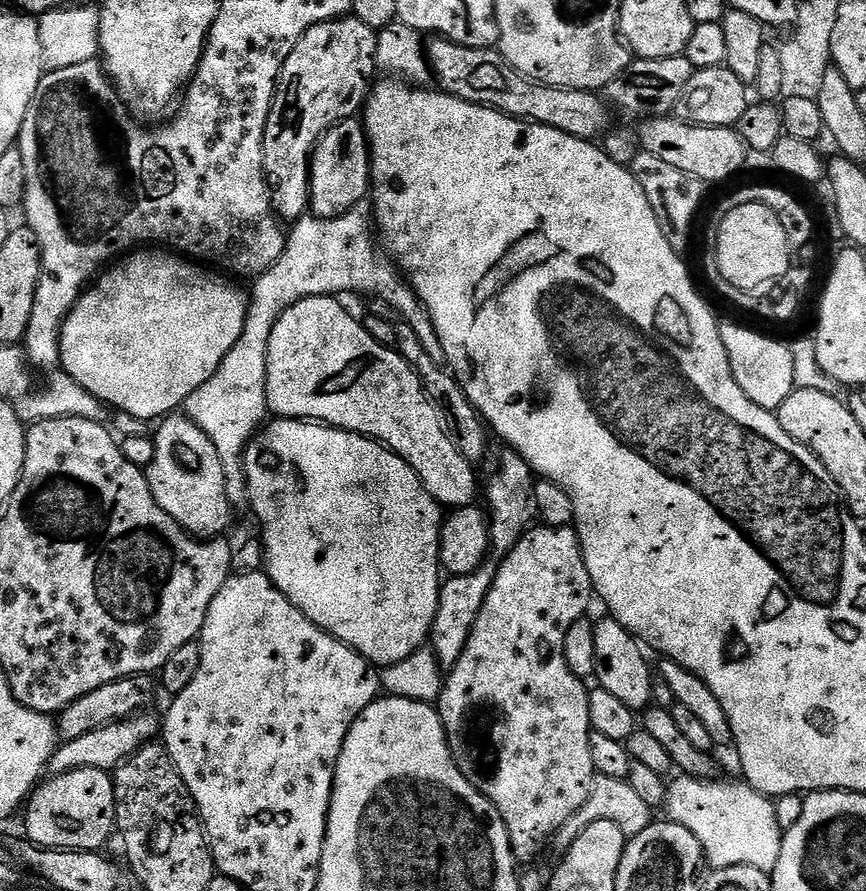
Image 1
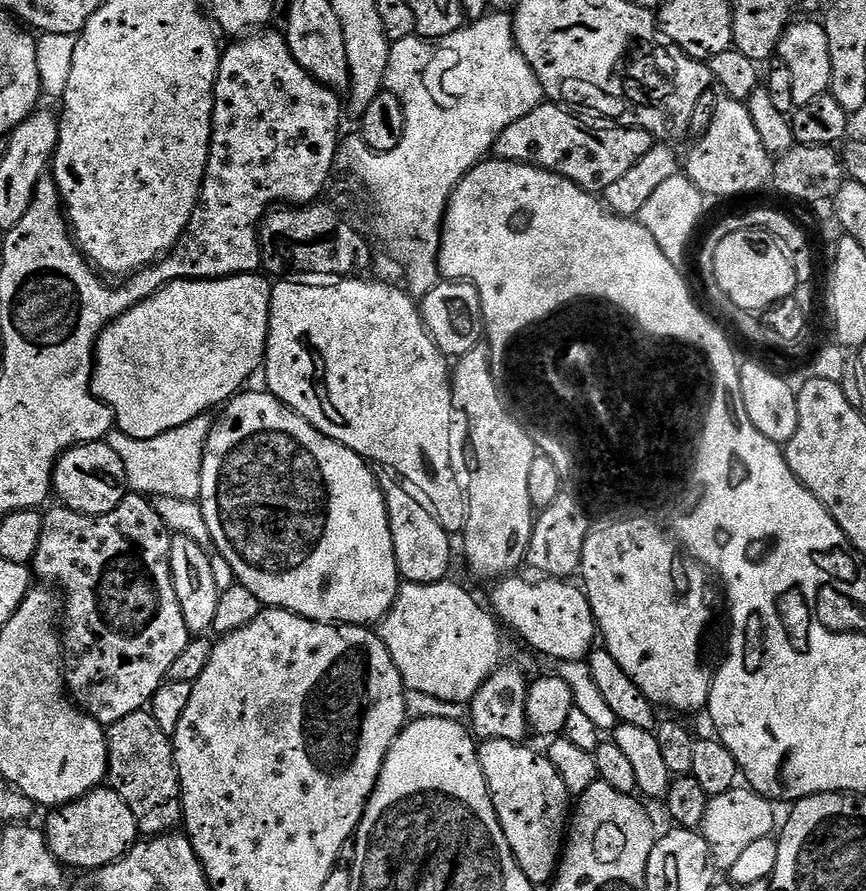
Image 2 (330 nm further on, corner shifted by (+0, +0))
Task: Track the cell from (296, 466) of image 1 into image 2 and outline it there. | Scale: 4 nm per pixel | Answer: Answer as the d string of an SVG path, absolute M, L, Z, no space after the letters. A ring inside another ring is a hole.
M267 390L248 391L241 391L223 405L222 411L219 413L221 416L215 417L202 458L202 490L199 503L209 527L211 547L226 558L235 579L242 586L246 586L246 590L250 590L250 594L258 597L261 605L269 608L285 608L288 612L305 616L307 620L316 620L320 624L379 625L384 615L394 606L396 595L400 593L402 577L398 570L398 562L394 558L388 511L380 483L376 481L376 472L364 457L346 446L334 442L334 438L326 438L326 434L322 434L297 412L287 408L271 392Z

